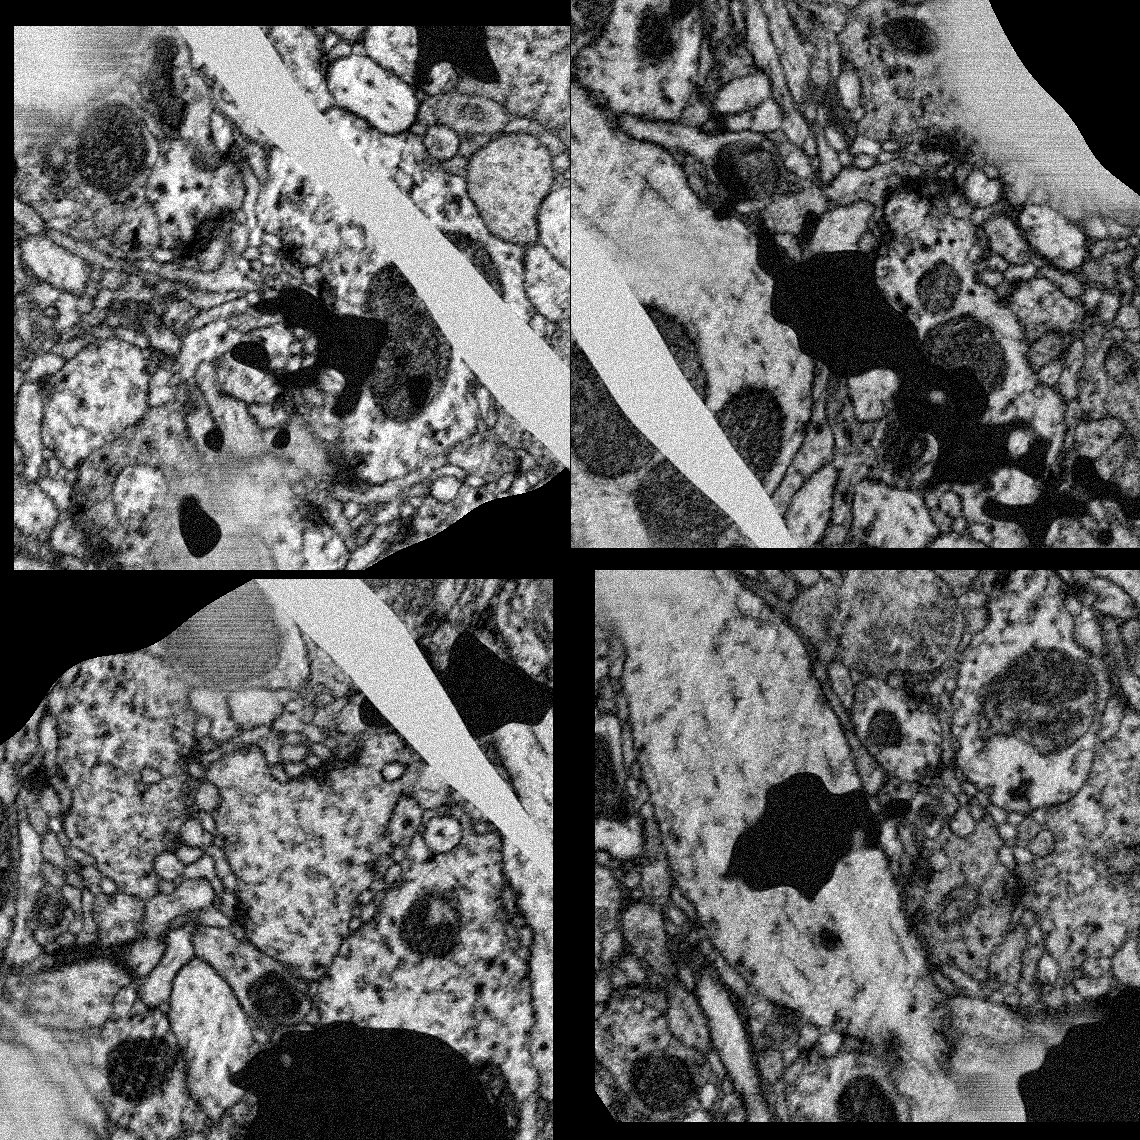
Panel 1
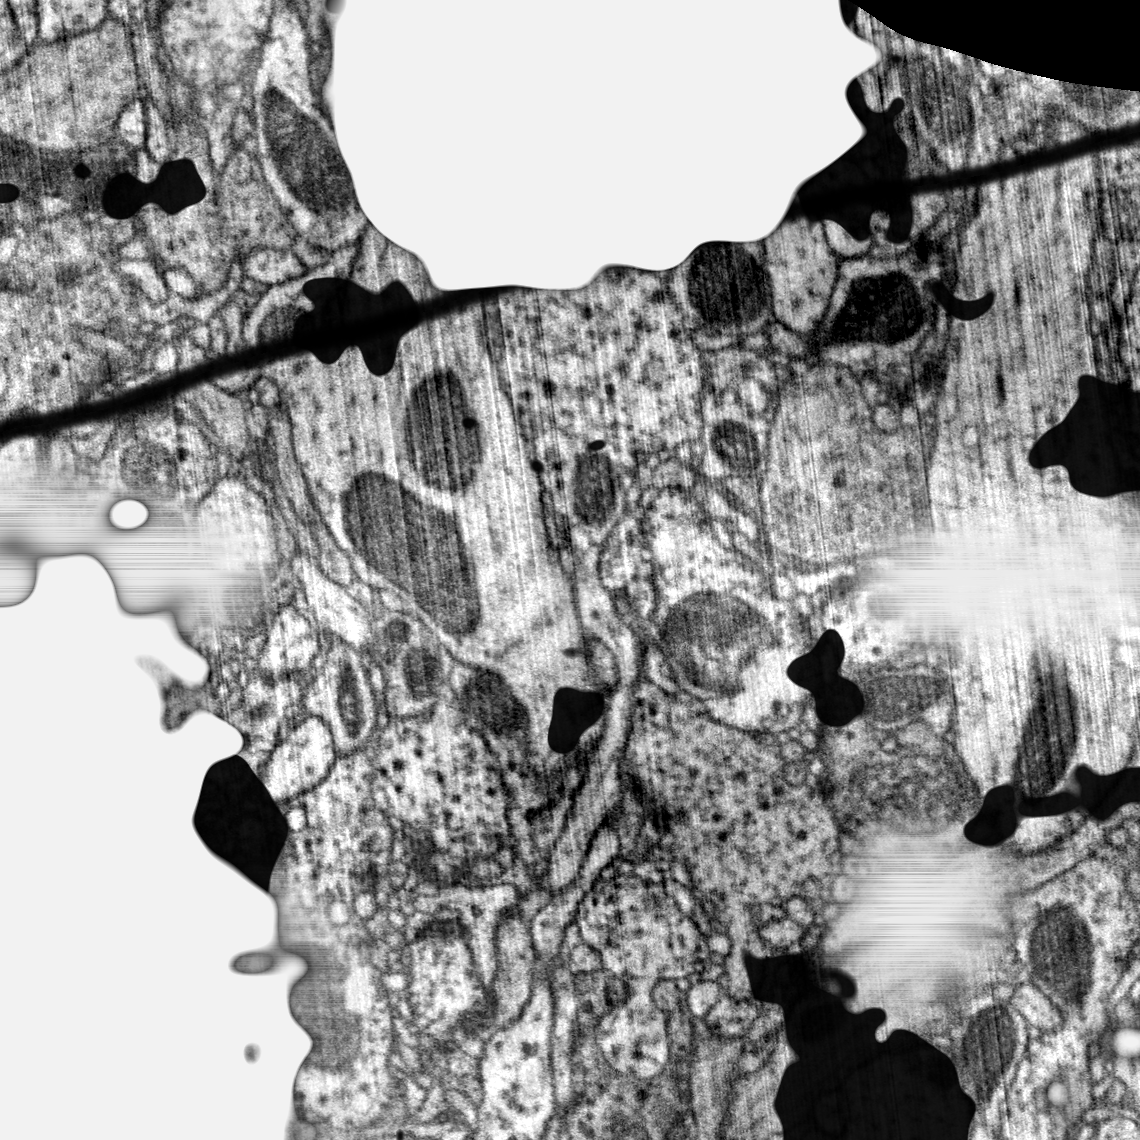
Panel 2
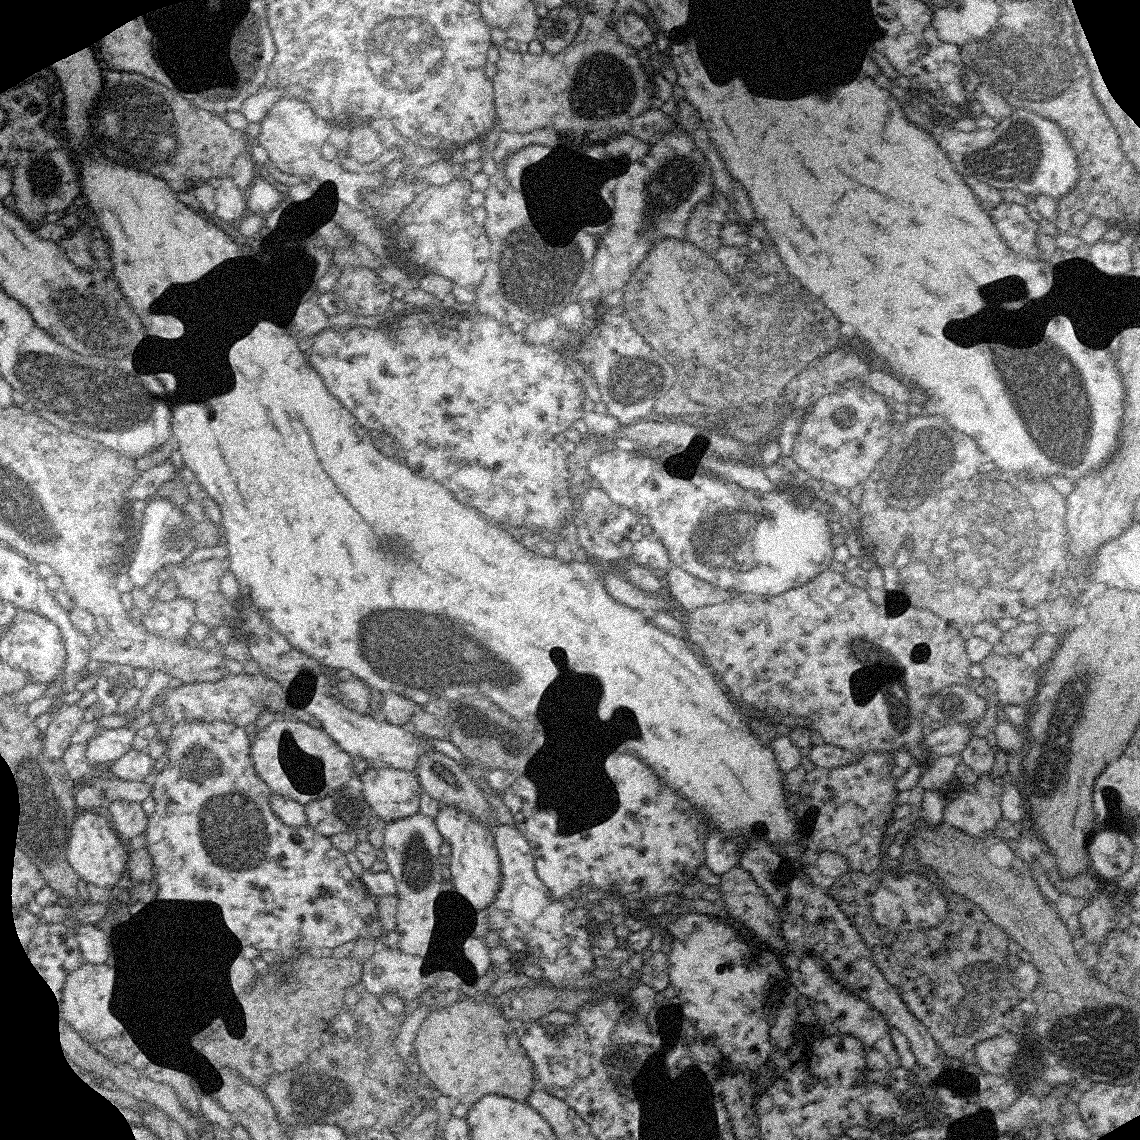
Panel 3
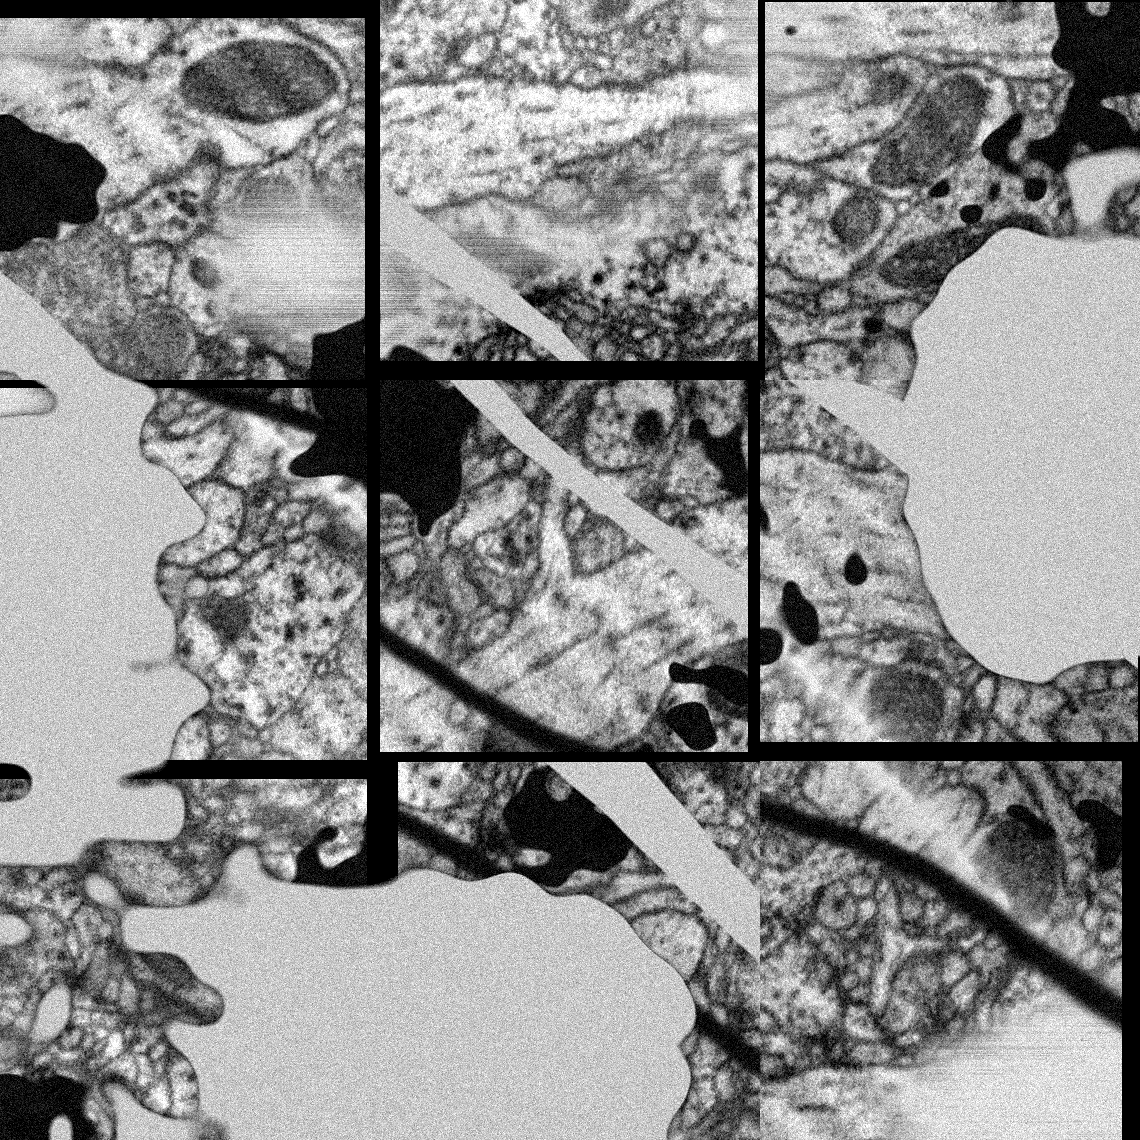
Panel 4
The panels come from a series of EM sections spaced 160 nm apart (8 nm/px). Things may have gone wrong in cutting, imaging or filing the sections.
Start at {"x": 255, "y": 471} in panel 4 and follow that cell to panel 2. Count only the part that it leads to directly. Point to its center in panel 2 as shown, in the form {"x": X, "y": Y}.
{"x": 291, "y": 643}

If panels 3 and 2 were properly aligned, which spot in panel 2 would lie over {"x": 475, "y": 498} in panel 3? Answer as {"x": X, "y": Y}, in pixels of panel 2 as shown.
{"x": 534, "y": 439}

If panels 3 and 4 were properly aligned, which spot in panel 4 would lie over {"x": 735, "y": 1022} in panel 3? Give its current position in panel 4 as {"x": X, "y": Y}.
{"x": 669, "y": 266}

